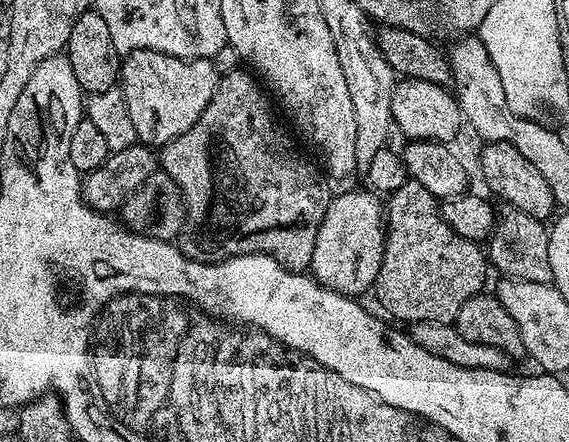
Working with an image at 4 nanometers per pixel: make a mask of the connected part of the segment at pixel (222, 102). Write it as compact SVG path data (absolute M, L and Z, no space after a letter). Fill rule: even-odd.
M238 68L222 74L213 99L209 99L209 107L201 111L201 119L197 119L185 135L177 135L177 139L162 146L162 172L177 183L187 216L177 241L183 256L194 261L210 263L241 255L268 253L289 272L302 273L311 268L313 243L317 243L317 231L321 231L321 219L325 219L333 189L327 186L329 181L324 170L312 158L311 162L302 157L290 135L275 125L271 105L263 98L260 82L250 72L243 72Z

